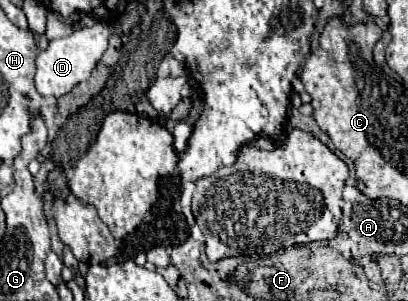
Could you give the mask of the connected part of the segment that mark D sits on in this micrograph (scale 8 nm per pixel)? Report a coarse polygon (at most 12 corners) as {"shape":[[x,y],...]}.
{"shape":[[107,23],[49,41],[35,87],[61,97],[87,81],[107,49]]}

